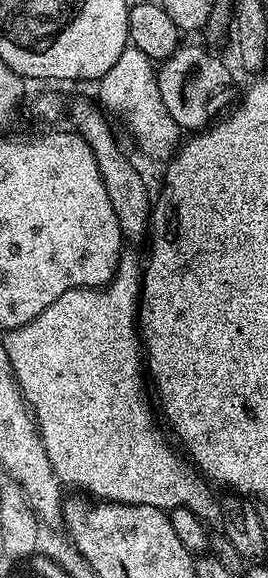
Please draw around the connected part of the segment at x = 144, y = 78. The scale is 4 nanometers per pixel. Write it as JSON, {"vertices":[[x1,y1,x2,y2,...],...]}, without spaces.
{"vertices":[[129,45,119,56,118,62,114,63,114,67,99,80,99,85,101,101,112,112,125,119,131,131,138,137,145,159,161,163,170,161,170,145,174,144,180,135,180,128,162,103,161,92,158,91,155,81,153,62,142,51,138,51,136,46]]}

